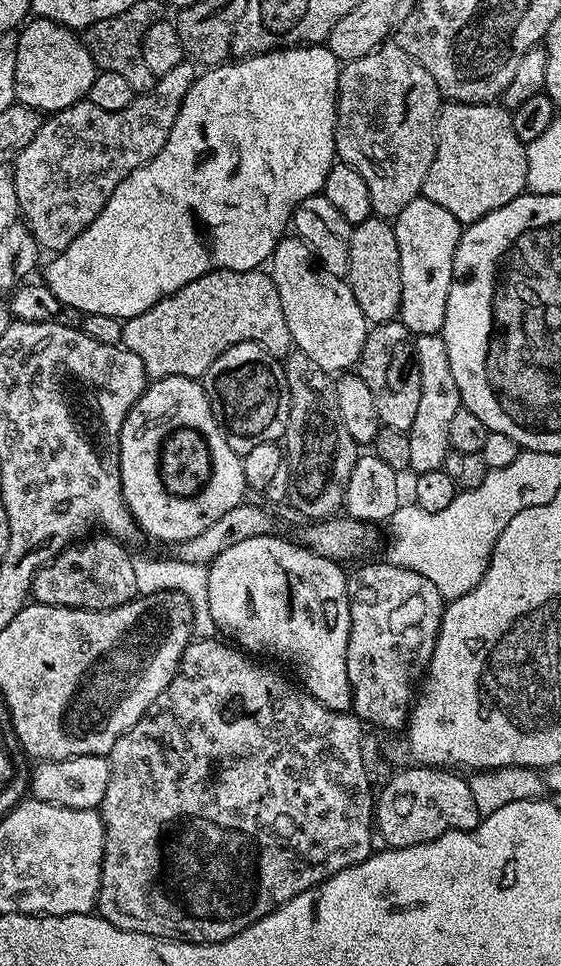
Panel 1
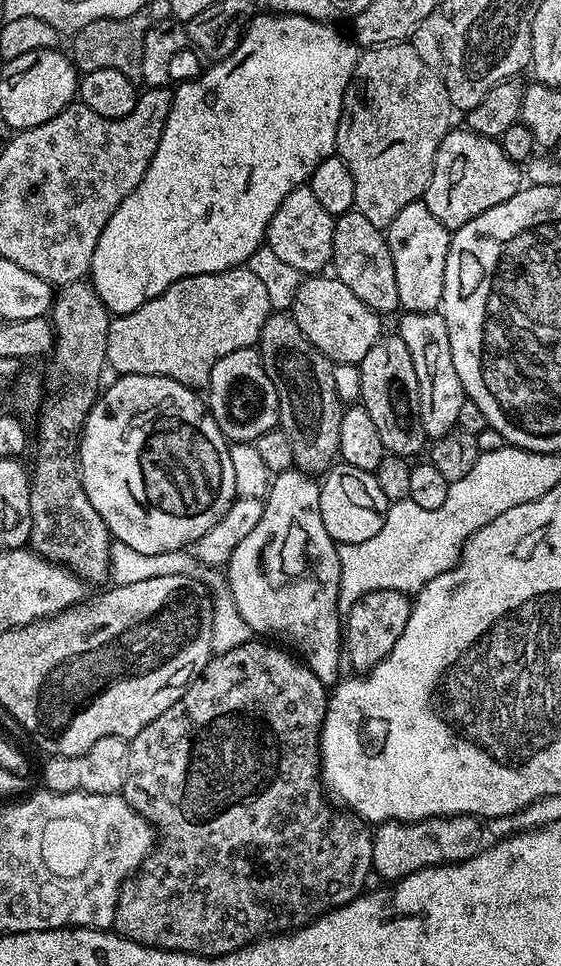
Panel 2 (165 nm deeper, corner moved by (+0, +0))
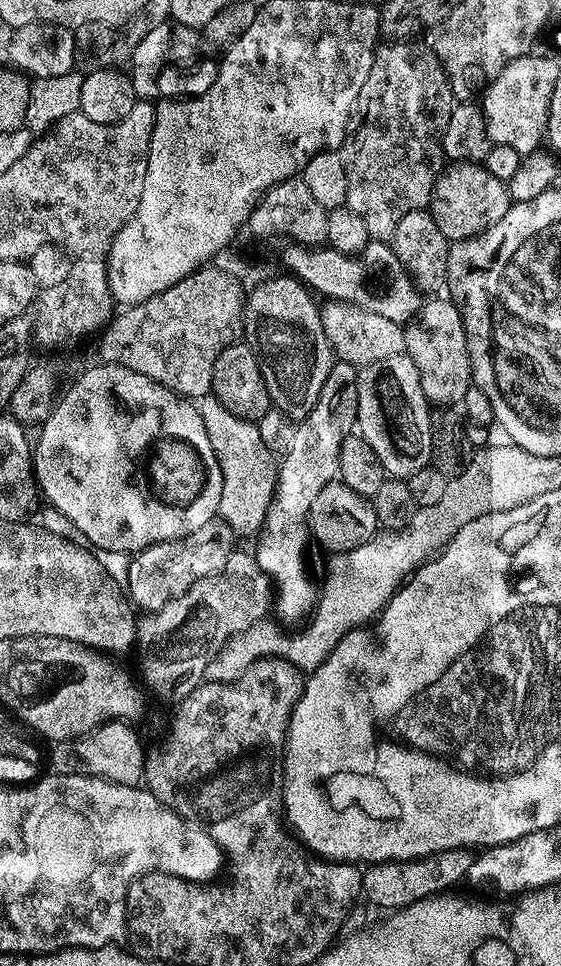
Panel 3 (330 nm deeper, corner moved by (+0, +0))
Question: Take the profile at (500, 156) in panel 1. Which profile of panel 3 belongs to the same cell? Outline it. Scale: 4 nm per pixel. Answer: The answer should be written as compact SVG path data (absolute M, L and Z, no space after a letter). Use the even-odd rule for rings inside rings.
M452 162L436 178L436 191L430 211L434 222L438 222L438 230L442 230L442 234L450 242L455 242L479 236L491 224L498 223L508 207L510 201L507 183L494 178L494 174L490 174L490 170L486 170L483 163Z

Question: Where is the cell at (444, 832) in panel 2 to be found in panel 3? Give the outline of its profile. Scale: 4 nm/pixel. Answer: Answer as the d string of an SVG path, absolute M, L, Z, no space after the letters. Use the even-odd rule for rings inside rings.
M449 850L435 856L421 858L411 862L392 862L387 866L372 866L362 876L362 896L376 908L395 910L405 908L428 896L447 893L459 880L467 877L474 859L468 850Z

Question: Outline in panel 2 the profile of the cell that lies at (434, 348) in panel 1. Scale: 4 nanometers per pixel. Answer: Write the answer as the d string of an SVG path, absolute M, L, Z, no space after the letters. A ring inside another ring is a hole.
M443 311L404 312L401 315L398 335L406 342L406 350L414 358L414 374L418 374L418 398L420 399L420 417L422 430L429 441L442 438L451 428L456 427L458 413L465 400L464 387L458 382L458 370L454 370L454 354L450 354L450 330L446 330Z

